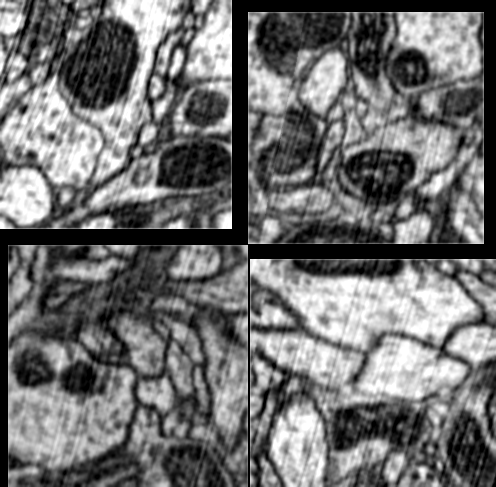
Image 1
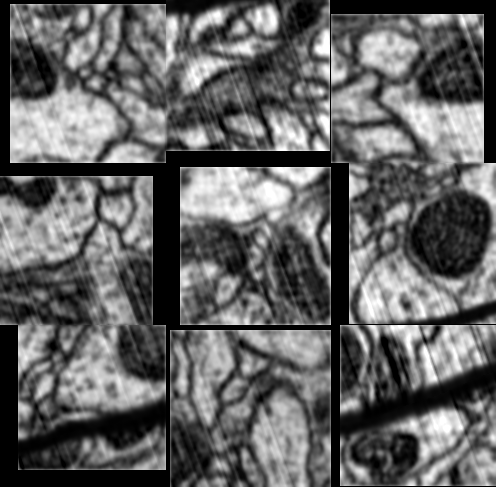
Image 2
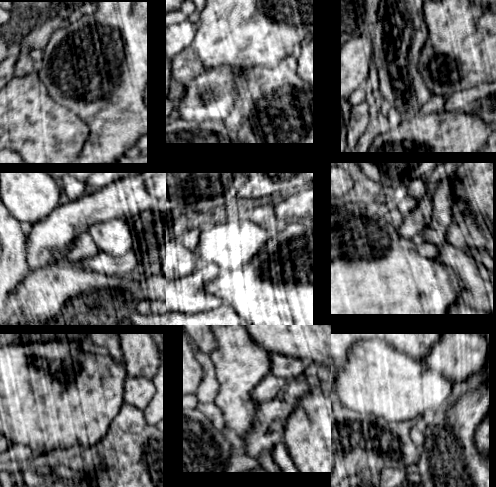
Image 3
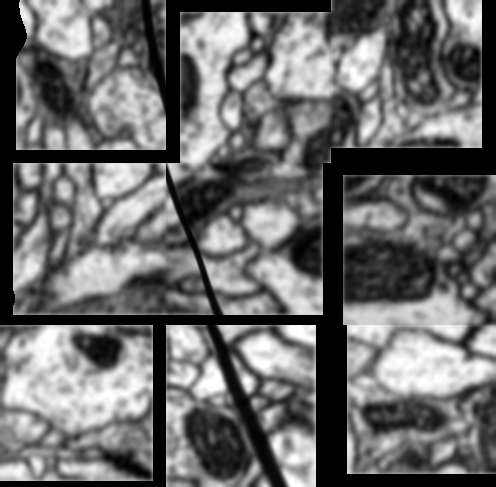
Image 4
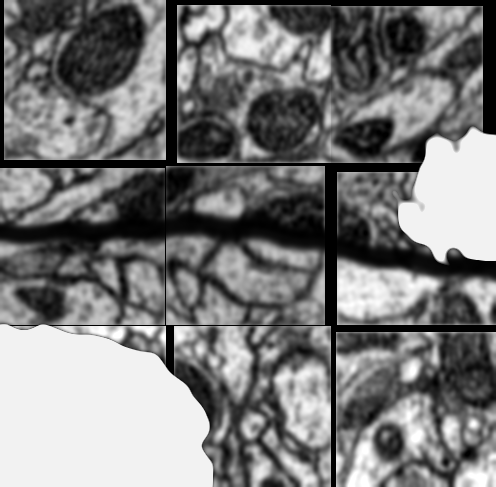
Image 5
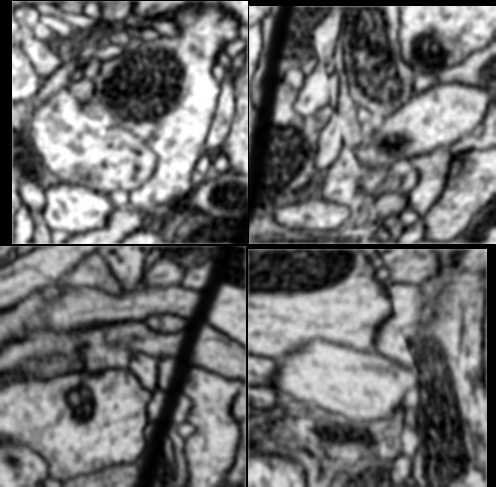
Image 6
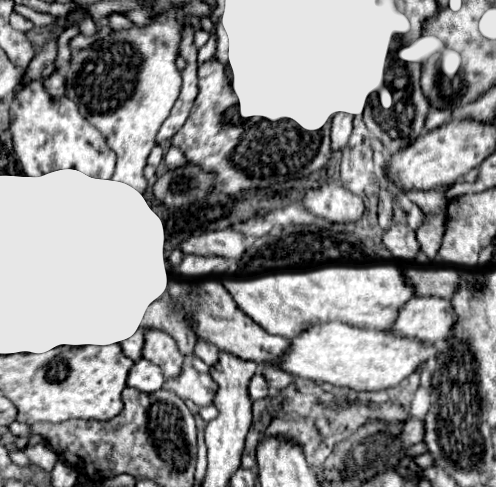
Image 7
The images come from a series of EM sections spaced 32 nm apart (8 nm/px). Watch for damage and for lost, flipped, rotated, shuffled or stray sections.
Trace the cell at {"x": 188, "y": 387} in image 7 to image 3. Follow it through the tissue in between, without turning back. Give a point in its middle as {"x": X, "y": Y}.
{"x": 187, "y": 375}

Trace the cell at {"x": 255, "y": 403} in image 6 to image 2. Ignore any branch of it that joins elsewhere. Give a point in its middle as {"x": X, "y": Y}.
{"x": 252, "y": 366}

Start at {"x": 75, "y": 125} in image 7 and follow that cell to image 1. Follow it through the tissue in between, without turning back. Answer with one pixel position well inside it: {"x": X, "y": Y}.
{"x": 38, "y": 129}

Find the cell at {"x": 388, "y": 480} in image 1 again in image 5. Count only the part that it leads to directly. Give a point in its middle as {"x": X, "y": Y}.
{"x": 412, "y": 370}

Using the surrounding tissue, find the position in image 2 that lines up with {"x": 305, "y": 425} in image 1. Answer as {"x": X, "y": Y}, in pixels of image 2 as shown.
{"x": 285, "y": 410}

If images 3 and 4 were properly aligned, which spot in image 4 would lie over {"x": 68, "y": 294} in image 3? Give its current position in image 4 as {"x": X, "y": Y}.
{"x": 132, "y": 268}

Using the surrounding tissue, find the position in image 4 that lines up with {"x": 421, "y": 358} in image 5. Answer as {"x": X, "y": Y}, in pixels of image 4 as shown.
{"x": 458, "y": 438}

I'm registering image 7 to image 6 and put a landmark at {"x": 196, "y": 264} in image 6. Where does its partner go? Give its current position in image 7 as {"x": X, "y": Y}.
{"x": 175, "y": 259}

